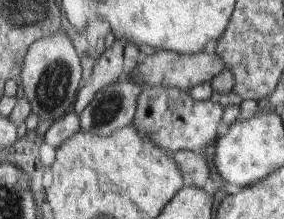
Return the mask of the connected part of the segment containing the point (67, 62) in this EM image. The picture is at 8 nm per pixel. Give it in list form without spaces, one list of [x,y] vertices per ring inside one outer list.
[[[61,29],[60,32],[40,38],[31,44],[20,79],[24,87],[24,97],[32,106],[32,112],[39,120],[51,125],[72,110],[82,82],[81,77],[80,57],[70,38]]]

